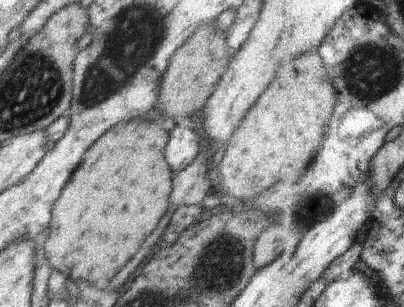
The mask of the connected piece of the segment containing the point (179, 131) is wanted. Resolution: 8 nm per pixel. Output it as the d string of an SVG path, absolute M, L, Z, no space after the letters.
M177 122L176 127L169 131L164 157L172 172L186 169L196 159L199 153L199 136L184 122Z

